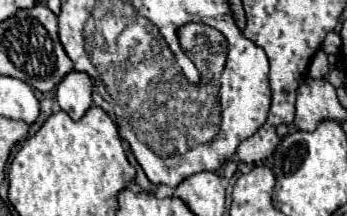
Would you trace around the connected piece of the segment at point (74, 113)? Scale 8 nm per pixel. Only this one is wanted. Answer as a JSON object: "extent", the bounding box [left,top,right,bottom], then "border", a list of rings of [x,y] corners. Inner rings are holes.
{"extent":[56,72,92,120],"border":[[[68,72],[56,88],[56,100],[60,108],[72,118],[80,120],[92,106],[92,80],[84,72]]]}

